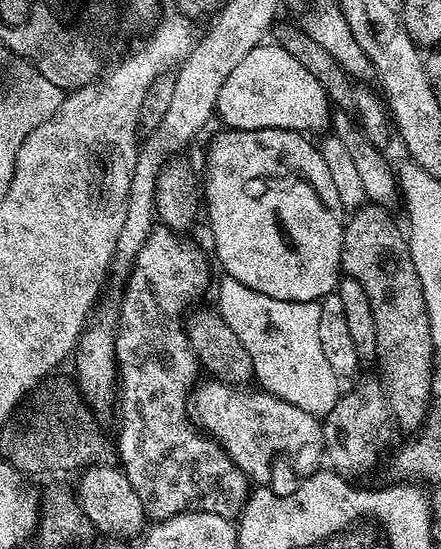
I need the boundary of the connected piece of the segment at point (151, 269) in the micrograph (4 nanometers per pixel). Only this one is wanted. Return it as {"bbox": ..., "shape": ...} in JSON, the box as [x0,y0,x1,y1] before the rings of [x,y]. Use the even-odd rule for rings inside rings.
{"bbox":[115,226,251,522],"shape":[[[155,226],[143,242],[143,246],[136,259],[133,260],[133,266],[128,273],[129,285],[125,288],[125,293],[121,296],[121,313],[115,319],[115,354],[117,355],[117,374],[119,377],[119,412],[121,408],[121,429],[115,432],[115,443],[117,446],[117,455],[119,457],[120,467],[123,469],[127,482],[135,486],[135,494],[139,494],[139,502],[143,502],[143,510],[150,521],[160,522],[169,520],[172,516],[178,516],[184,512],[206,512],[207,514],[219,514],[230,518],[240,517],[241,509],[245,506],[245,501],[251,491],[251,481],[245,475],[243,470],[230,456],[215,443],[209,439],[204,432],[198,430],[191,423],[187,409],[191,404],[191,393],[195,387],[195,381],[198,379],[199,365],[197,355],[189,348],[189,339],[185,333],[183,317],[205,296],[205,291],[209,288],[209,260],[205,257],[205,252],[196,244],[189,240],[188,235],[180,232],[172,232],[164,226]]]}

